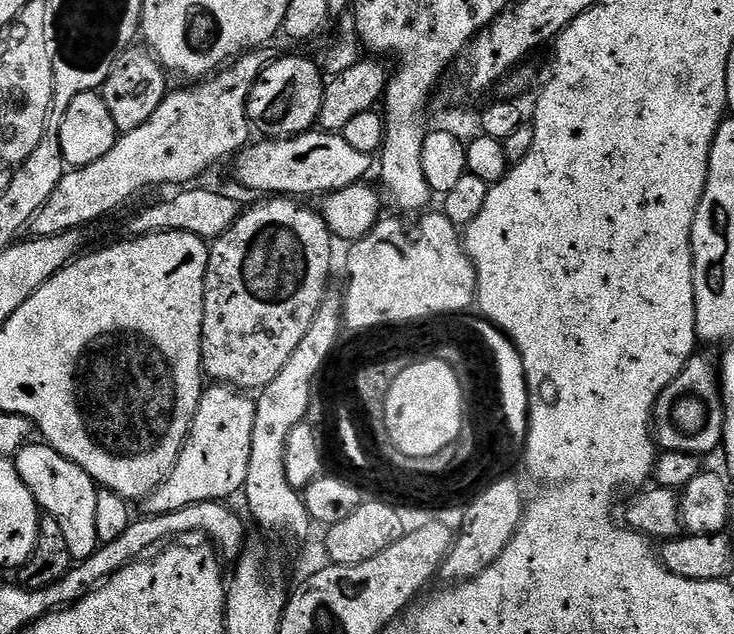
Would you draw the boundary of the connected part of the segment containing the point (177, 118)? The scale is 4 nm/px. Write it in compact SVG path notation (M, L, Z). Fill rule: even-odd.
M263 47L243 52L215 74L193 83L196 84L193 88L169 91L162 106L158 106L138 130L117 135L116 145L106 158L98 158L98 162L90 162L85 168L65 171L54 194L46 198L46 206L32 217L31 235L43 238L87 229L87 224L130 203L143 188L160 188L163 184L191 185L219 160L243 152L250 144L248 135L254 132L248 119L250 90L259 82L262 70L274 59L273 53L268 51Z

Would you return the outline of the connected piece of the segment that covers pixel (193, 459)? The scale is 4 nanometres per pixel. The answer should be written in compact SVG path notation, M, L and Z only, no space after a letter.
M213 383L205 387L202 398L198 402L198 410L194 414L194 422L190 426L190 434L180 452L174 470L149 496L142 501L143 511L149 516L174 514L174 510L182 510L186 506L194 506L198 502L211 500L227 501L243 489L246 482L246 469L250 466L250 438L254 438L254 418L256 417L256 402L251 395L241 389Z

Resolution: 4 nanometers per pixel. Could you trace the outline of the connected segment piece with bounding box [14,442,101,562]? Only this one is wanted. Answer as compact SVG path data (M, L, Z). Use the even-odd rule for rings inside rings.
M30 442L22 446L22 450L18 450L14 457L14 463L22 482L26 482L26 490L30 490L30 494L36 499L36 505L58 522L66 538L66 546L70 546L73 561L90 558L90 554L94 554L101 547L96 519L96 481L90 478L90 474L86 474L86 470L82 470L82 466L70 462L70 458L58 454L58 450L43 442Z

